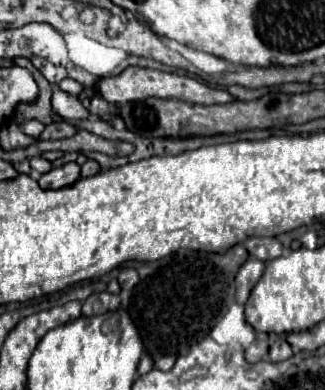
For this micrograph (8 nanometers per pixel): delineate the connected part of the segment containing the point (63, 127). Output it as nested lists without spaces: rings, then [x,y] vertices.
[[[53,122],[45,128],[45,132],[41,134],[43,140],[61,140],[61,138],[69,138],[75,134],[75,128],[67,122]]]

